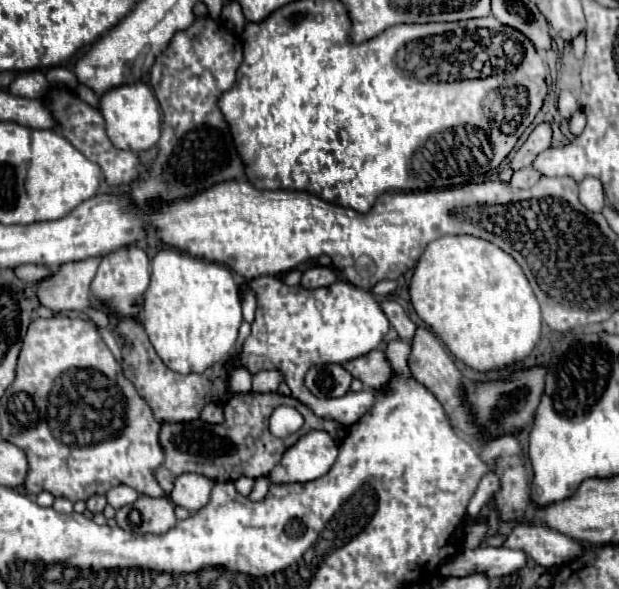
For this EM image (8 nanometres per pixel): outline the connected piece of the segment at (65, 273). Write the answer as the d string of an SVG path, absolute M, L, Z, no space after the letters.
M88 258L82 262L70 262L60 266L46 282L38 284L38 298L42 306L52 310L82 310L96 324L112 330L110 318L92 308L90 302L90 282L96 274L100 258Z

